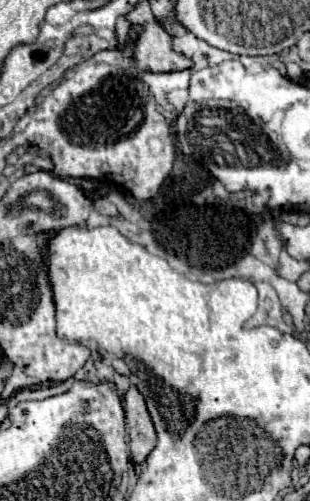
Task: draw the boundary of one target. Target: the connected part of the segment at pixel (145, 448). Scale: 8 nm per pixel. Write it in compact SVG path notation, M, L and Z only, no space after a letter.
M130 386L124 396L126 430L130 438L130 456L134 462L144 462L156 446L156 430L148 414L146 402L136 386Z

